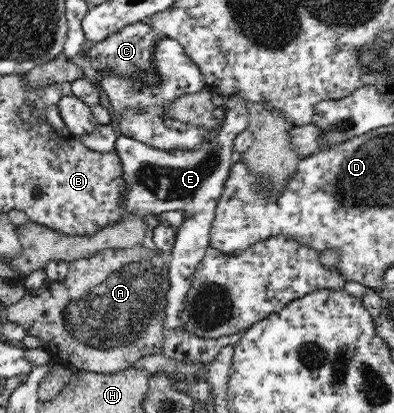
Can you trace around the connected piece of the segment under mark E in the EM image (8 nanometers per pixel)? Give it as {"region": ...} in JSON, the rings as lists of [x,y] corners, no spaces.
{"region":[[[208,93],[213,107],[224,109],[223,125],[215,134],[200,143],[196,148],[188,150],[160,150],[152,145],[136,139],[118,136],[114,150],[123,162],[124,178],[130,192],[126,194],[128,214],[144,215],[164,214],[177,211],[186,215],[184,222],[177,228],[158,225],[154,228],[153,240],[156,248],[170,254],[170,263],[166,269],[165,318],[163,322],[162,356],[178,363],[192,365],[210,365],[226,346],[234,346],[240,340],[241,333],[220,338],[198,338],[182,328],[181,312],[185,295],[192,286],[192,276],[207,248],[211,245],[211,227],[216,215],[216,206],[222,196],[226,178],[230,174],[235,160],[234,138],[249,126],[248,104],[243,96],[228,97]]]}

